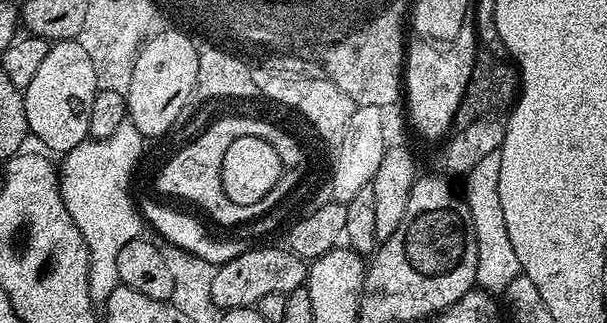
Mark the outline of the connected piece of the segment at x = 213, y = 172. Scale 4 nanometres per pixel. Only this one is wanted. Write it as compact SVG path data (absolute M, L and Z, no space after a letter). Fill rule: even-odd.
M241 115L238 121L228 121L225 116L225 125L206 124L206 129L194 139L190 145L185 145L165 166L157 177L157 185L169 197L182 197L193 205L198 205L213 221L221 227L237 227L242 223L254 220L249 213L237 213L237 209L229 209L225 201L231 201L224 194L223 184L224 158L227 156L231 143L236 139L253 136L253 129L245 125L245 115ZM217 205L217 209L213 209Z

